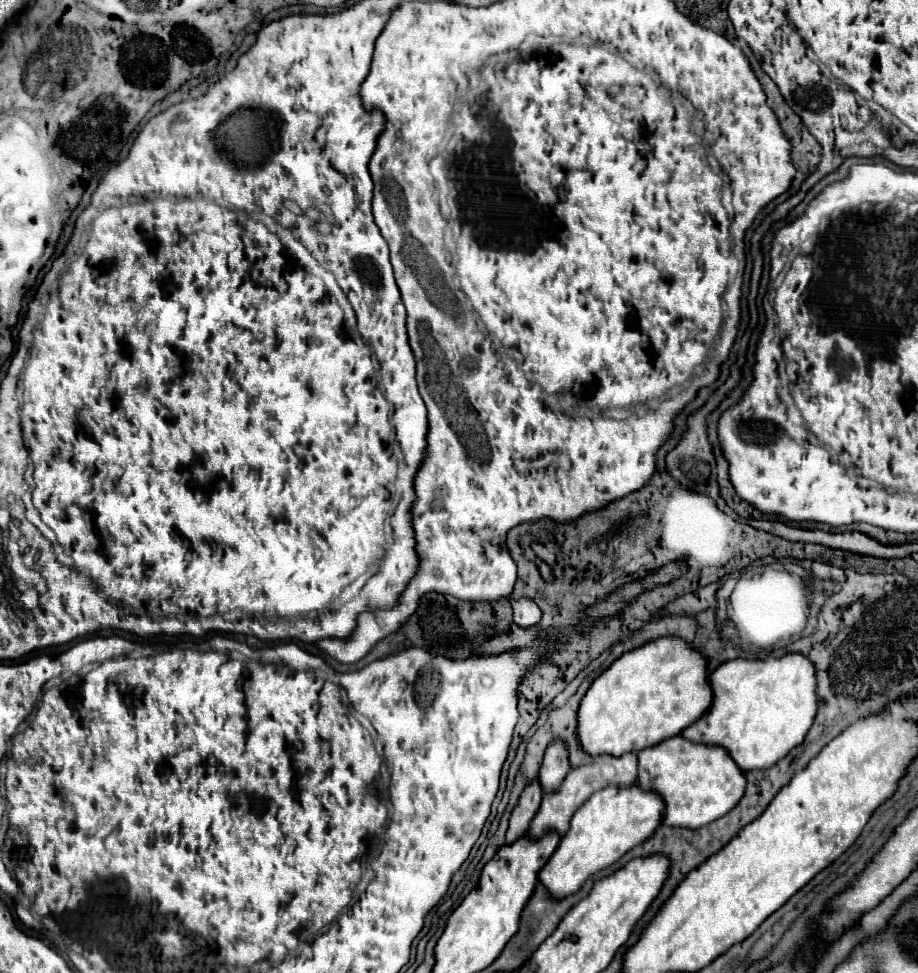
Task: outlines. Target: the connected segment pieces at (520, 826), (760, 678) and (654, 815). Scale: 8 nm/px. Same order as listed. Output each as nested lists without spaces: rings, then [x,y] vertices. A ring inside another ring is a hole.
[[[534,780],[532,784],[528,784],[510,816],[510,826],[506,832],[506,844],[512,844],[512,840],[524,838],[528,834],[530,822],[536,816],[538,808],[540,808],[540,800],[542,800],[542,790],[538,780]]]
[[[802,654],[766,658],[764,662],[740,658],[724,662],[720,664],[720,668],[716,668],[716,672],[710,674],[710,688],[714,694],[712,706],[692,726],[684,728],[682,736],[694,744],[722,746],[742,772],[770,768],[780,758],[784,758],[794,746],[798,746],[804,740],[816,714],[816,674],[812,662]]]
[[[636,784],[628,788],[608,786],[594,792],[588,802],[574,814],[570,830],[560,840],[556,852],[540,870],[540,882],[548,890],[550,898],[562,900],[576,894],[582,884],[596,872],[612,866],[628,850],[644,842],[658,828],[662,818],[662,798],[654,792],[644,792]]]

